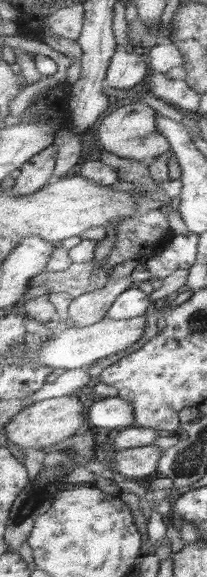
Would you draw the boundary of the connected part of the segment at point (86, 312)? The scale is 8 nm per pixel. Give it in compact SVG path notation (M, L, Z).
M129 276L109 279L104 288L74 298L69 308L69 319L74 327L86 327L96 324L107 316L110 307L126 290L137 286Z

